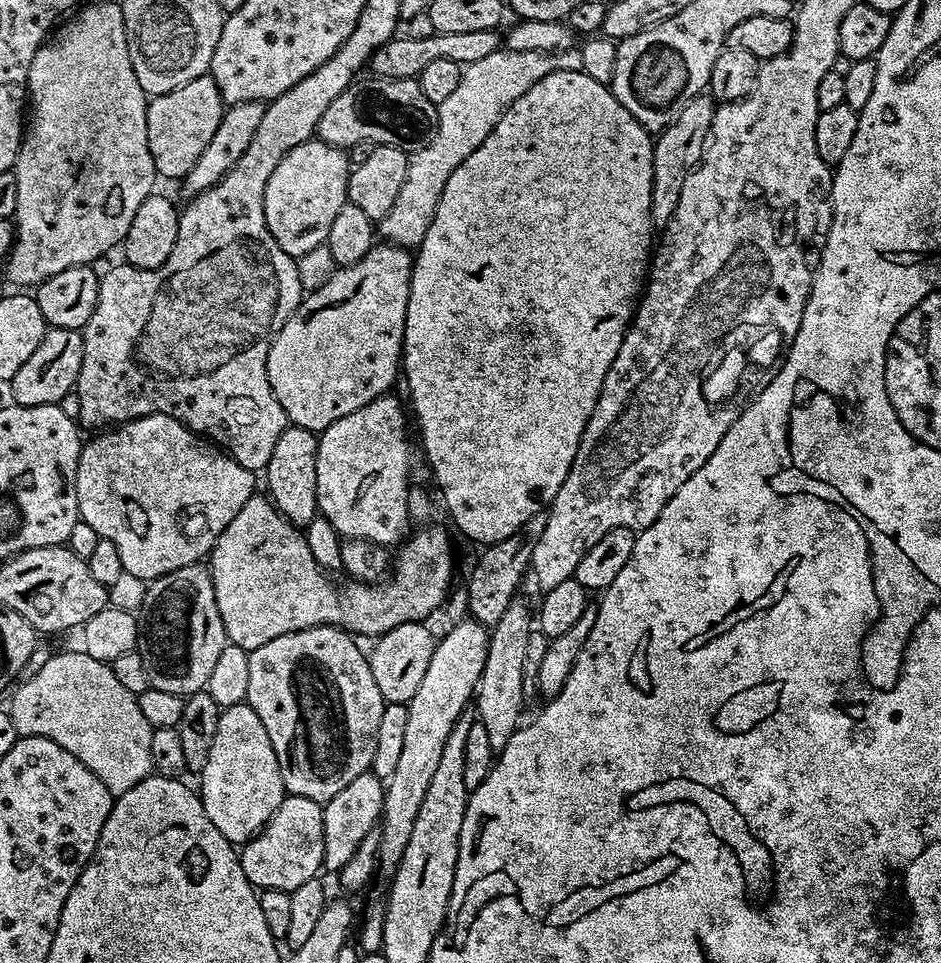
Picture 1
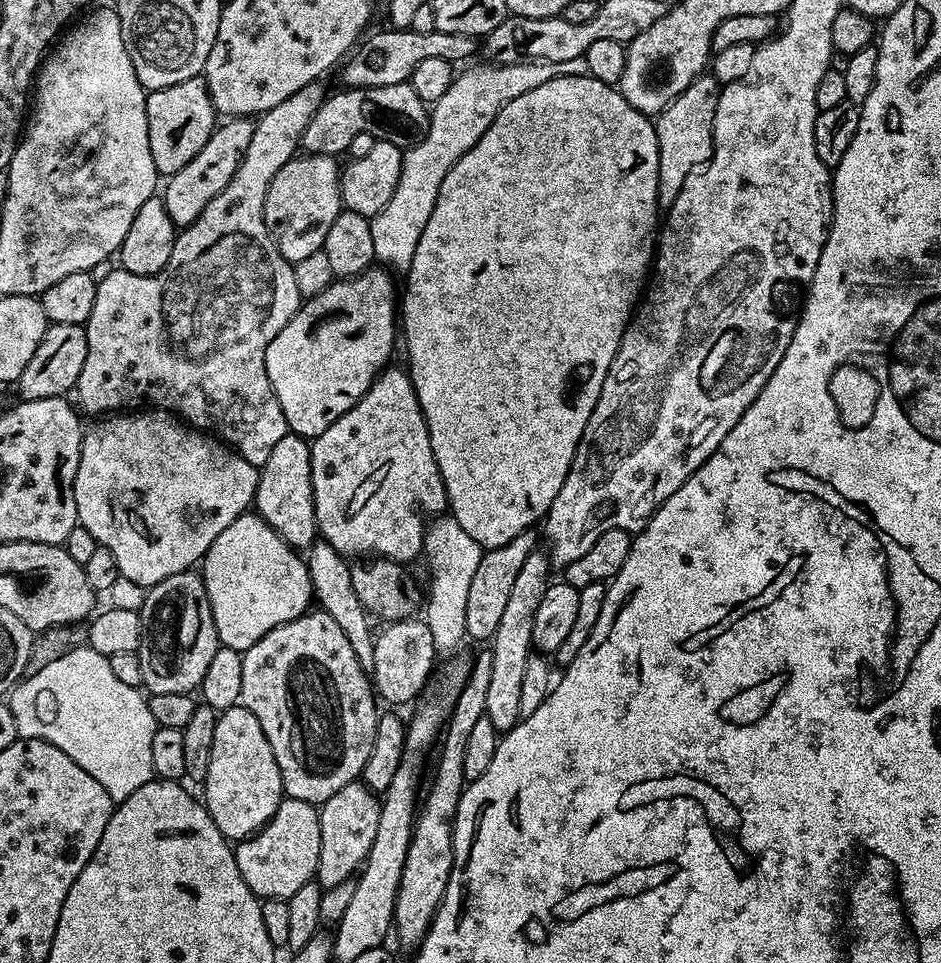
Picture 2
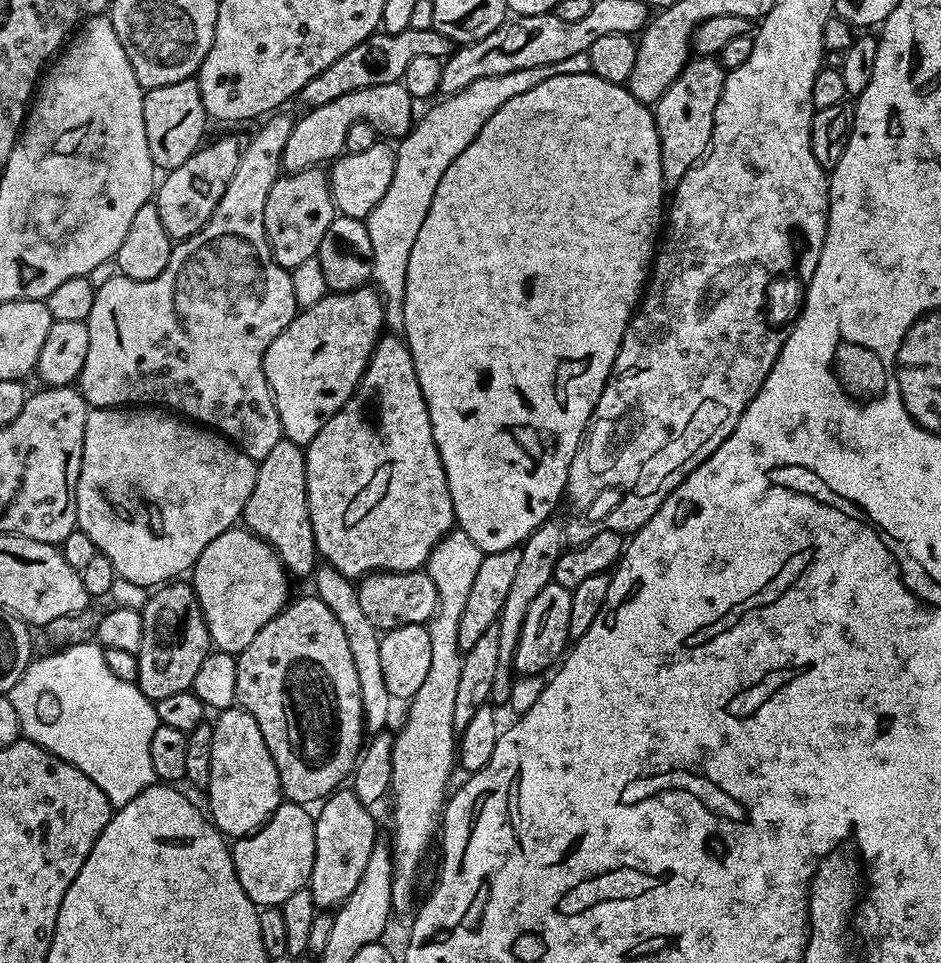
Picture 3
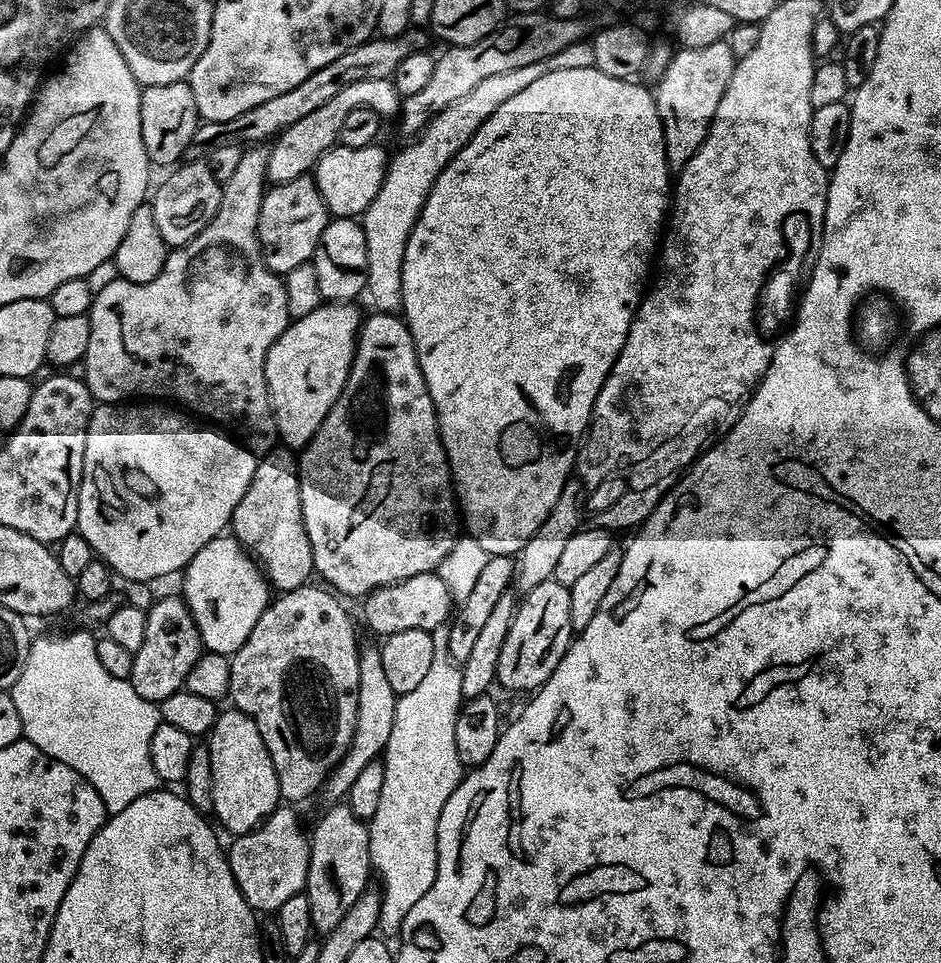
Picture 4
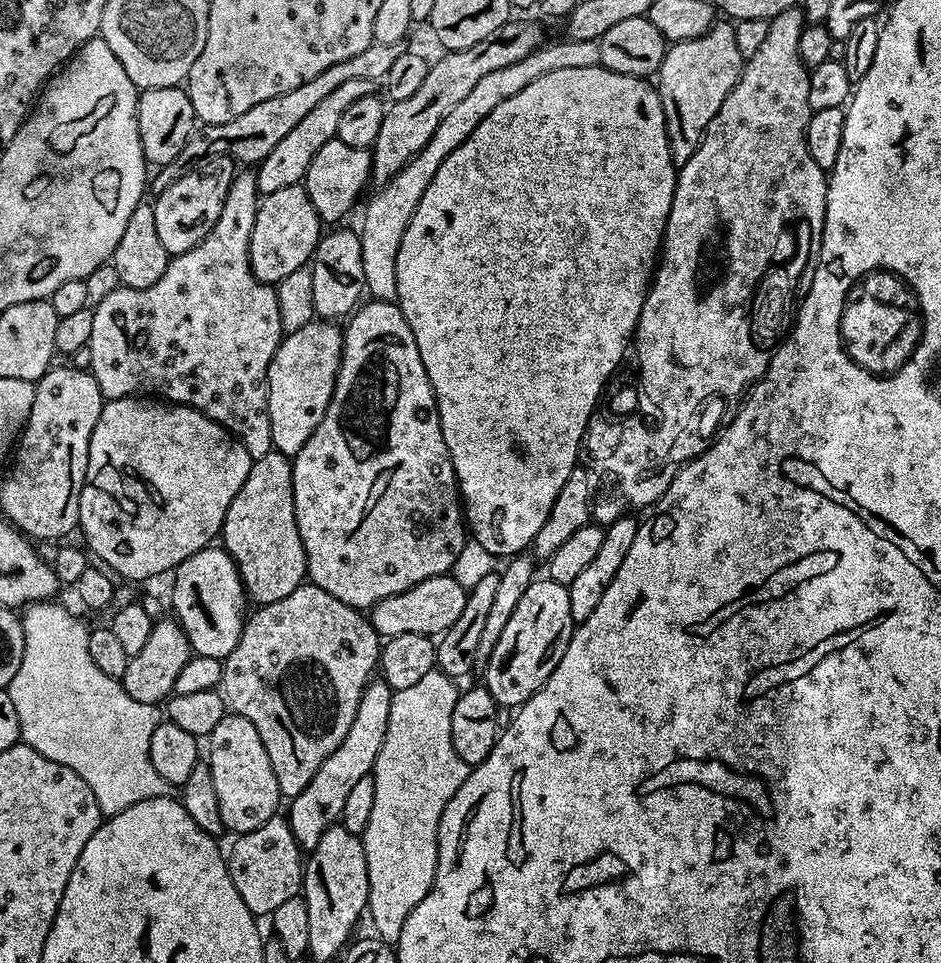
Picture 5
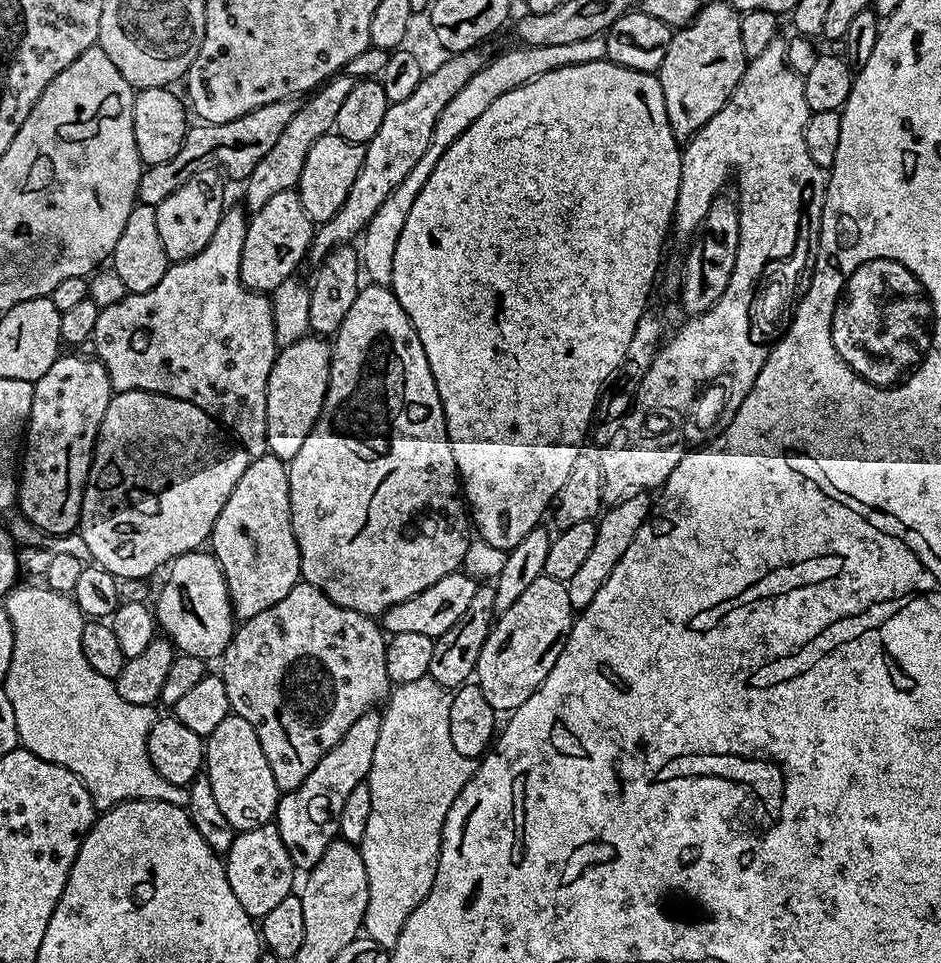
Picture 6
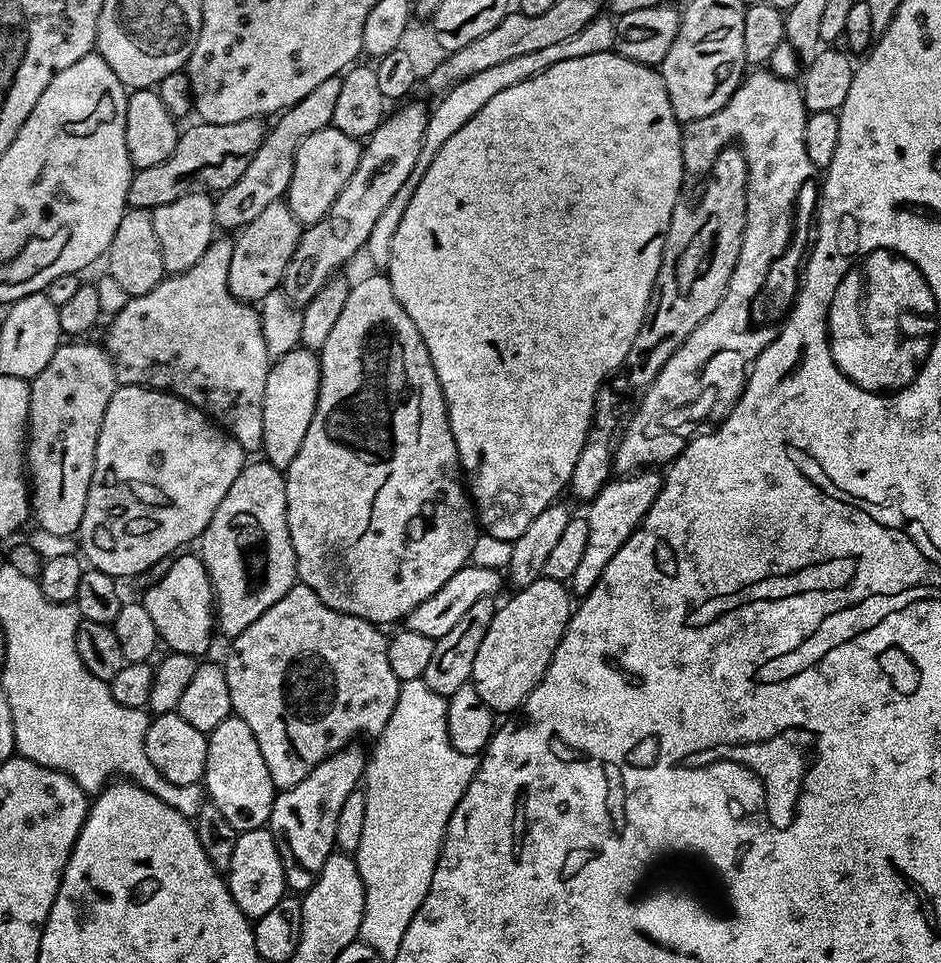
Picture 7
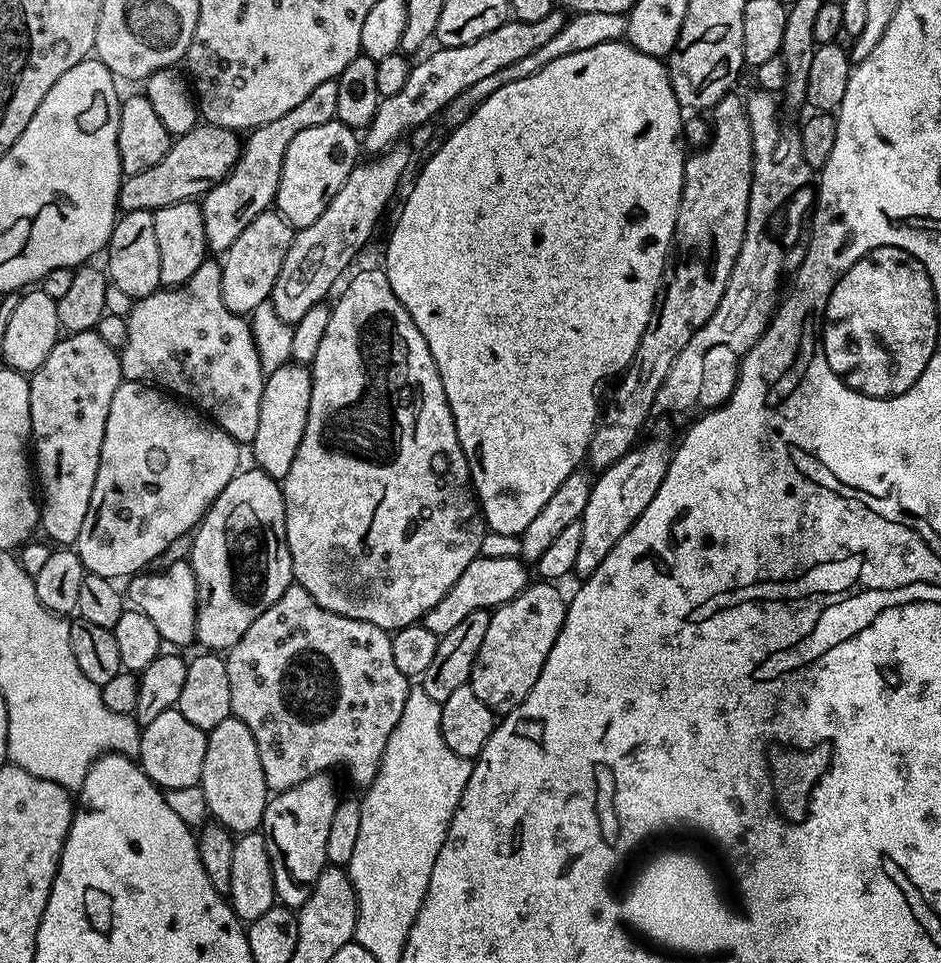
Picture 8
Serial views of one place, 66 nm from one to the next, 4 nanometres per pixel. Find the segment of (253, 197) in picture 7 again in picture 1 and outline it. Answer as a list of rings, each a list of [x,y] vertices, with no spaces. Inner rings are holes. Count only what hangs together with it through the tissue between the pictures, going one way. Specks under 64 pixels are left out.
[[[379,78],[361,79],[353,82],[330,106],[316,127],[316,136],[330,146],[348,150],[352,144],[369,140],[378,144],[398,146],[409,154],[418,151],[436,133],[437,105],[422,94],[419,79],[382,80]]]

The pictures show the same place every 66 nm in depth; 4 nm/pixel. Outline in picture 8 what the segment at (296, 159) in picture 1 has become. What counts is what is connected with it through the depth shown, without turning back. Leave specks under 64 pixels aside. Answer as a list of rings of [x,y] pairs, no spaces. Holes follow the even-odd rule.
[[[269,210],[258,214],[258,218],[254,218],[254,222],[250,222],[250,226],[246,226],[246,230],[242,230],[242,234],[238,234],[238,238],[234,238],[234,242],[223,252],[222,259],[219,261],[222,302],[226,302],[229,310],[250,314],[255,308],[262,306],[264,300],[271,297],[272,287],[278,278],[278,270],[282,270],[282,262],[290,250],[293,235],[292,225],[279,212]]]

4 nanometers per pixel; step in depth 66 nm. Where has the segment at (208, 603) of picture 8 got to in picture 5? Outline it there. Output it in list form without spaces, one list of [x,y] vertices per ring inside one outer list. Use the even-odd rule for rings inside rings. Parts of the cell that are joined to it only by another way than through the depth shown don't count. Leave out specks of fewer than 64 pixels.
[[[273,450],[253,460],[250,474],[246,474],[246,482],[242,482],[242,490],[234,494],[234,502],[230,502],[230,510],[226,510],[222,547],[231,554],[240,571],[247,599],[257,600],[257,605],[278,602],[305,583],[308,559],[302,546],[302,534],[298,534],[289,457]]]

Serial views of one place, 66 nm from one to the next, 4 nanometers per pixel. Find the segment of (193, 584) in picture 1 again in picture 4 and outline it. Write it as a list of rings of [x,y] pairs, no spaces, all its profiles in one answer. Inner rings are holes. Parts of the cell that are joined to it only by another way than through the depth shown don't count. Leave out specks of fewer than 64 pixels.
[[[179,595],[164,596],[147,609],[146,642],[132,657],[130,687],[137,696],[153,702],[170,698],[170,694],[184,688],[184,679],[190,674],[202,655],[198,626],[188,609],[188,603]]]

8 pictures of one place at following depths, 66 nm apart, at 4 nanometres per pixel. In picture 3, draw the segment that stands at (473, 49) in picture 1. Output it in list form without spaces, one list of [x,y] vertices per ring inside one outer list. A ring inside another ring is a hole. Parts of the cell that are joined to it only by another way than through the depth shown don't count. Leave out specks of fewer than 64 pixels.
[[[407,28],[398,34],[390,34],[377,30],[367,36],[354,50],[346,50],[338,62],[330,62],[322,74],[310,78],[306,86],[302,86],[298,100],[304,103],[305,109],[326,106],[326,102],[334,102],[334,98],[342,98],[342,94],[350,94],[350,90],[366,90],[366,86],[382,86],[403,81],[406,66],[410,66],[413,58],[447,58],[452,55],[454,45],[450,38],[438,34],[433,28],[414,30]]]

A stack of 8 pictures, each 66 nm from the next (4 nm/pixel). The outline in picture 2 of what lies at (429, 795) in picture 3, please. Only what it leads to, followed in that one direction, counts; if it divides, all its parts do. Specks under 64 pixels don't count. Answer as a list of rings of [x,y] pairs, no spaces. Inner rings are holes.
[[[440,514],[435,517],[436,520],[427,525],[424,529],[424,550],[423,559],[428,559],[428,592],[426,588],[426,603],[423,605],[424,613],[422,619],[425,624],[430,626],[430,635],[434,637],[434,650],[437,657],[452,658],[457,655],[456,647],[460,643],[465,643],[468,631],[466,630],[466,597],[470,591],[470,582],[474,574],[478,571],[478,562],[482,562],[485,549],[481,548],[451,514]]]

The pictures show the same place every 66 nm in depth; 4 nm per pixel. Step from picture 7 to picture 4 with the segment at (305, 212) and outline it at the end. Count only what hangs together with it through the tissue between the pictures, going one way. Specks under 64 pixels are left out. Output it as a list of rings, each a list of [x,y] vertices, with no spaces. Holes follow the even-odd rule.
[[[380,142],[361,147],[349,147],[337,143],[316,163],[314,179],[322,202],[326,202],[329,213],[336,218],[360,218],[364,211],[374,202],[378,190],[384,181],[388,169],[390,152]]]

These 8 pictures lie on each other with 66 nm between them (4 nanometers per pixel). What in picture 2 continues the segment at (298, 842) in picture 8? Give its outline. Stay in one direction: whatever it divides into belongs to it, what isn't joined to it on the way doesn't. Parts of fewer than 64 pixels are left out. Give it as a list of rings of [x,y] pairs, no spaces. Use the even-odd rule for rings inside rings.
[[[318,538],[312,547],[307,549],[306,563],[315,603],[326,614],[330,614],[330,618],[334,618],[334,622],[338,622],[338,626],[341,628],[342,634],[346,634],[358,662],[365,670],[371,670],[374,666],[376,636],[374,635],[374,628],[372,632],[373,621],[364,611],[362,602],[358,602],[358,594],[354,594],[354,582],[350,582],[352,564],[339,552],[336,552],[334,546],[330,546],[330,542],[326,542],[322,538]]]

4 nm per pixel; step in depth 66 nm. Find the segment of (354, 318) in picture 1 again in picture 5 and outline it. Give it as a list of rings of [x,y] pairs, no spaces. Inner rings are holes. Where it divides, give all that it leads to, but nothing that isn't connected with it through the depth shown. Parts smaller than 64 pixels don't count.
[[[313,318],[306,326],[302,326],[302,330],[287,333],[276,347],[276,353],[268,367],[268,413],[272,423],[270,434],[273,449],[283,456],[295,458],[298,450],[306,446],[310,434],[314,434],[318,422],[322,422],[322,414],[326,414],[326,406],[330,406],[330,398],[334,394],[343,350],[344,333],[341,325],[319,318]]]

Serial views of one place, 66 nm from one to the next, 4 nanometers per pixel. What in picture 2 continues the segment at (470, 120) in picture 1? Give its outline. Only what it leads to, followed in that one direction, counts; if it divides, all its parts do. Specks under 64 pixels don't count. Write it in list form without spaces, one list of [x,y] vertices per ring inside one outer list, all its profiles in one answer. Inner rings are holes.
[[[583,56],[569,58],[566,62],[546,62],[545,60],[533,60],[522,64],[490,64],[479,62],[473,68],[468,68],[464,73],[457,75],[452,81],[450,90],[438,98],[438,102],[431,105],[428,117],[430,126],[426,130],[424,137],[417,144],[412,144],[403,149],[402,175],[398,177],[398,186],[394,194],[390,197],[390,202],[382,206],[382,210],[377,216],[371,217],[370,234],[374,238],[374,254],[376,260],[381,265],[387,266],[393,273],[407,273],[410,262],[414,262],[414,250],[418,250],[418,238],[422,238],[422,230],[426,230],[426,222],[430,222],[430,214],[434,214],[434,202],[438,202],[438,190],[442,190],[442,178],[450,174],[450,166],[462,158],[490,130],[490,122],[498,118],[502,106],[506,102],[514,102],[521,94],[526,94],[526,90],[534,90],[534,86],[542,86],[542,82],[550,82],[559,76],[586,76],[588,67]]]

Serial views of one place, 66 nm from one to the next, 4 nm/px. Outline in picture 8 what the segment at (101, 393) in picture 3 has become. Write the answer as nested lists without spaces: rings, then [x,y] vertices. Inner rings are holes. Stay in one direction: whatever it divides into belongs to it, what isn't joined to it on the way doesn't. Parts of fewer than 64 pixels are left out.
[[[212,258],[205,259],[194,278],[182,286],[164,286],[154,294],[135,301],[126,317],[128,333],[124,336],[124,349],[119,349],[120,374],[124,380],[155,386],[207,416],[241,446],[251,445],[258,434],[258,410],[262,410],[262,390],[266,374],[260,365],[252,337],[251,323],[241,313],[232,312],[222,302],[220,266]]]

